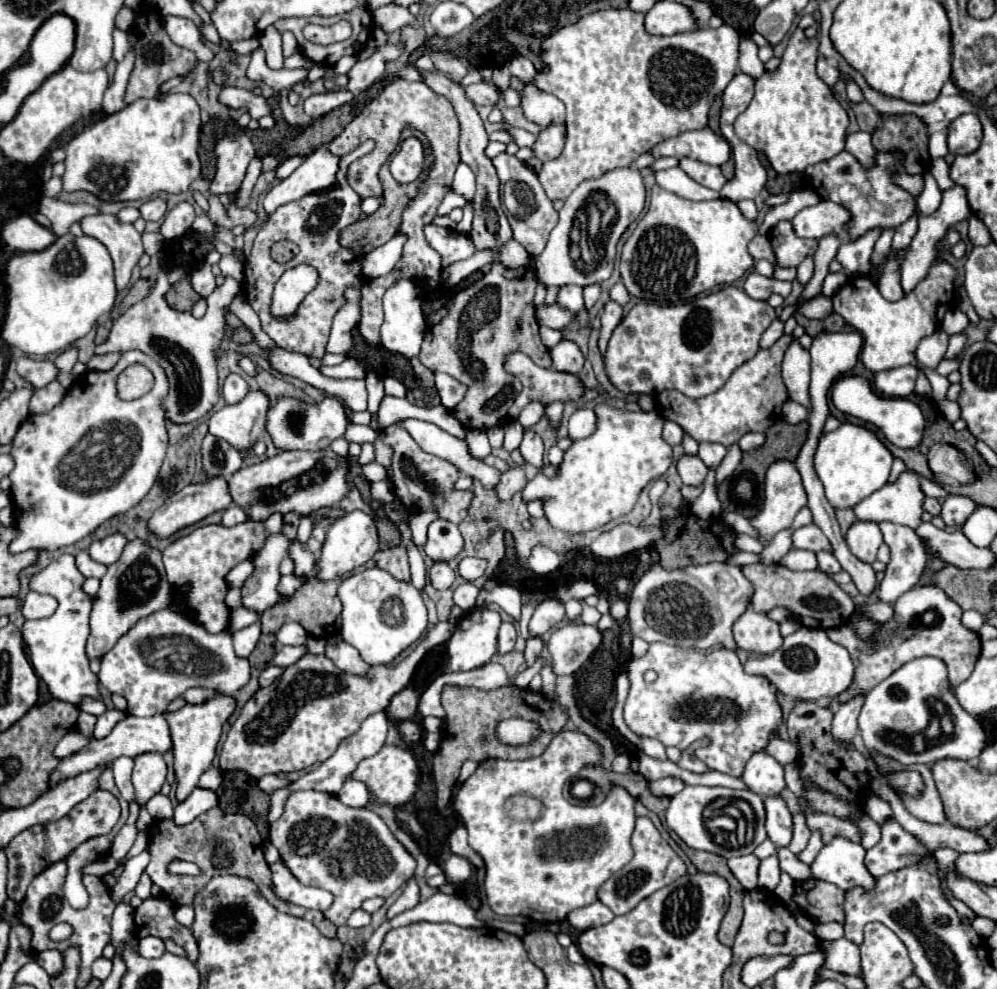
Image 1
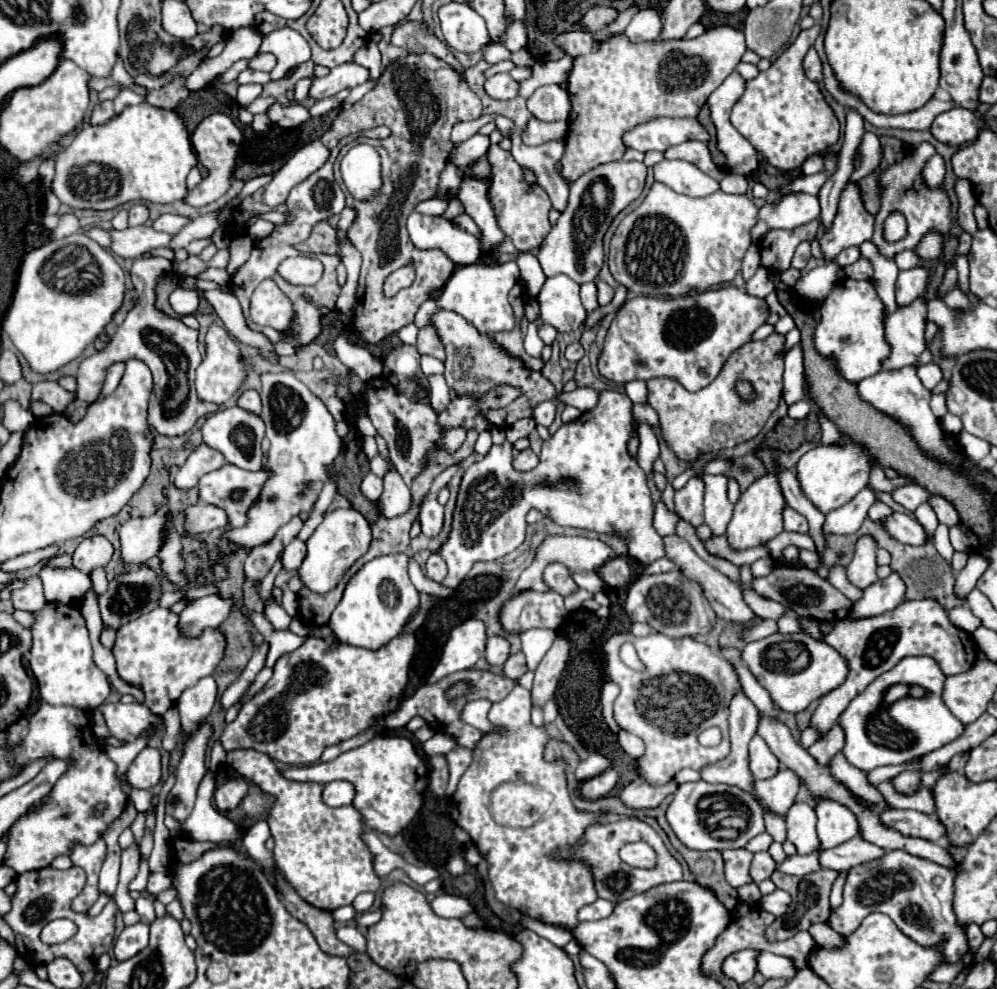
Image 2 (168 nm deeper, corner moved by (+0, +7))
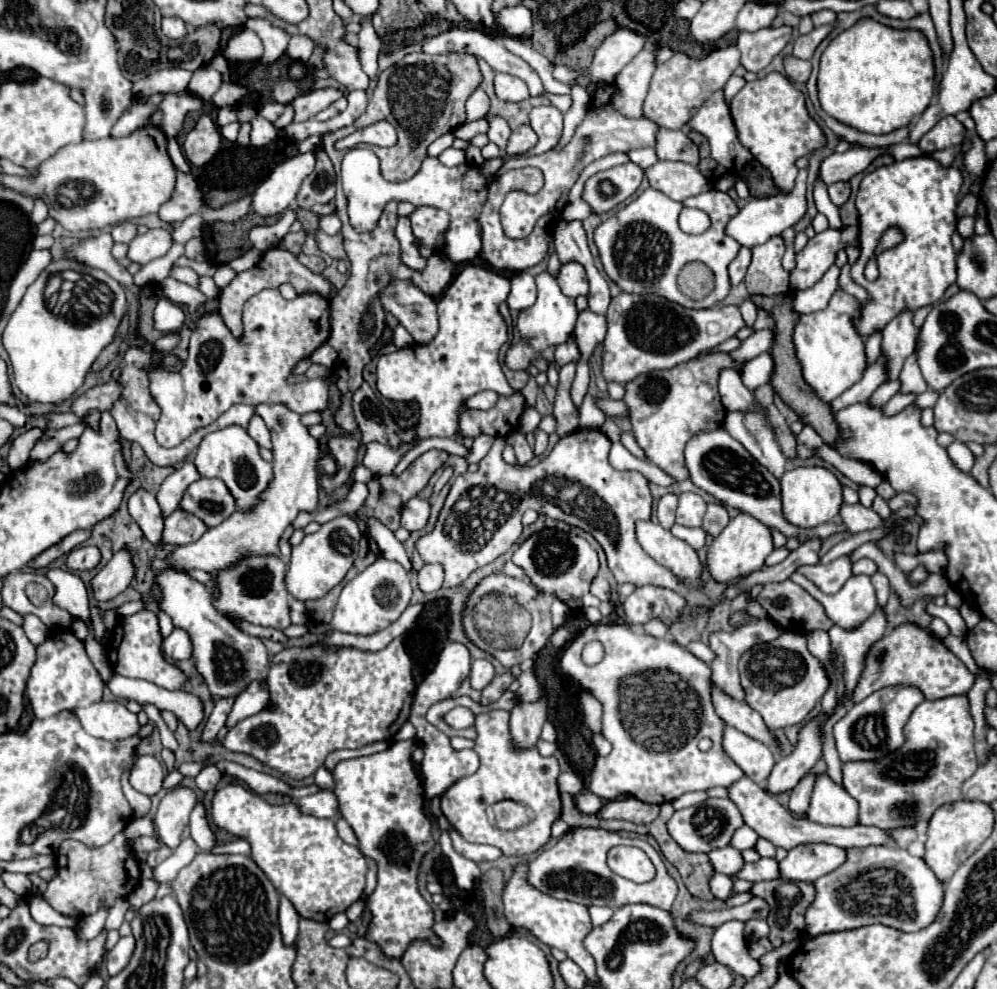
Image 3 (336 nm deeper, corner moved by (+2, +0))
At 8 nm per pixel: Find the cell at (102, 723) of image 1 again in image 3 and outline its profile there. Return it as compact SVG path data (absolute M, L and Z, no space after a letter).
M124 773L124 777L122 777L122 789L124 789L124 795L126 795L130 807L134 809L134 815L136 817L146 817L148 811L150 811L150 807L152 807L152 801L150 801L148 795L142 795L134 787L130 787L128 773Z

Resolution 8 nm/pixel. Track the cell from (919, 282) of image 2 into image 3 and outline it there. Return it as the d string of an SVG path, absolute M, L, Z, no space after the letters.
M902 311L898 317L894 317L886 329L882 331L882 355L886 359L886 381L896 381L906 357L912 355L914 343L916 343L916 327L912 325L912 311Z

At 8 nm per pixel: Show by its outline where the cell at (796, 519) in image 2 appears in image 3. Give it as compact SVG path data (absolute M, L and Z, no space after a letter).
M712 429L712 431L700 431L690 439L684 451L686 457L686 469L690 473L690 479L696 487L712 495L718 503L726 507L734 507L740 513L748 513L756 517L758 521L766 523L768 527L774 527L782 531L786 537L792 535L804 535L804 537L828 537L832 535L832 525L824 523L816 529L800 529L790 525L782 517L782 501L780 501L780 481L766 471L734 437L730 437L724 429Z

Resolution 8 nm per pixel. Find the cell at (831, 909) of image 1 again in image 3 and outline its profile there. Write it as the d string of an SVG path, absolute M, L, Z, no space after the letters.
M772 879L772 881L758 881L750 887L750 893L754 897L764 899L770 907L770 913L768 913L770 935L768 935L768 939L770 939L772 947L780 947L792 939L806 935L804 913L814 899L812 883L802 883L802 881L794 883L798 887L798 895L794 901L782 899L776 895L776 889L782 883L784 883L782 879Z

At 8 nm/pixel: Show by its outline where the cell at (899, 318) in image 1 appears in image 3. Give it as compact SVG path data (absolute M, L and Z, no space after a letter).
M838 289L828 307L822 311L814 311L808 315L800 315L794 327L794 349L796 359L802 367L802 377L806 385L822 399L830 403L846 389L850 389L858 379L862 379L866 369L866 355L864 355L864 339L856 333L852 321L856 321L860 313L860 303L852 295Z

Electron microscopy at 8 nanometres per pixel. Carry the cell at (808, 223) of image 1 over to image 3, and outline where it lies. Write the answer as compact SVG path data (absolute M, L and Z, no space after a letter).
M800 169L798 179L796 179L796 187L790 195L774 195L774 197L752 199L746 205L742 205L738 209L738 215L734 215L734 219L730 219L730 223L726 223L726 227L724 227L726 235L736 239L744 247L754 247L754 245L762 245L768 239L780 235L784 229L794 227L798 223L798 219L802 219L804 213L806 213L806 199L804 199L806 175L808 175L808 169Z

